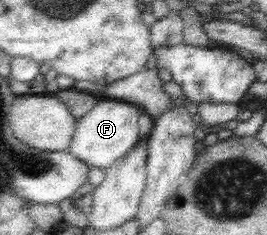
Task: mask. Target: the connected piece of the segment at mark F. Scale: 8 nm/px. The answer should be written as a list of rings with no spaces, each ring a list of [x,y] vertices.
[[[99,98],[98,103],[83,117],[77,119],[68,152],[89,167],[111,167],[120,157],[129,153],[141,139],[139,135],[139,107],[115,98]]]

